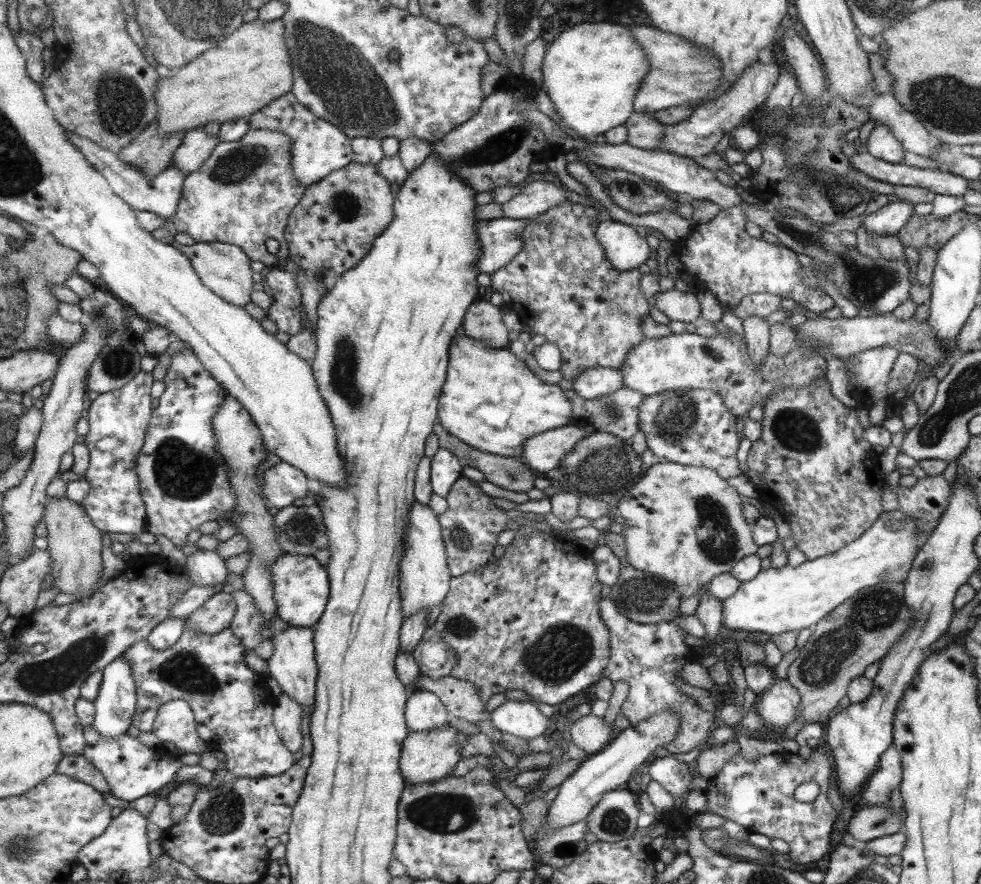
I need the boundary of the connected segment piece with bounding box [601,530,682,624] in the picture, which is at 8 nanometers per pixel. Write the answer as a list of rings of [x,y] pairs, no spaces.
[[[605,530],[601,541],[607,546],[620,562],[620,573],[615,583],[610,586],[611,592],[608,597],[612,599],[616,606],[630,620],[636,623],[655,624],[656,622],[673,622],[679,612],[679,603],[682,599],[682,592],[677,590],[671,582],[667,582],[657,575],[649,574],[645,571],[637,570],[627,560],[625,542],[623,535],[610,533]]]

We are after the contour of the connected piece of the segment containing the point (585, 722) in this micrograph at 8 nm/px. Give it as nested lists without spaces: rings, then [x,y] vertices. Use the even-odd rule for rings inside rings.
[[[591,713],[582,717],[575,715],[575,723],[571,725],[569,732],[573,744],[587,754],[601,751],[615,735],[612,724],[607,724],[603,718]]]

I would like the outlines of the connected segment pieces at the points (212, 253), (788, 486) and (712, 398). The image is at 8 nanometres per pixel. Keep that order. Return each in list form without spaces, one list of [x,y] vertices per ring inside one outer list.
[[[198,242],[190,246],[173,244],[184,253],[185,258],[189,259],[193,271],[196,271],[200,278],[200,282],[215,295],[227,300],[232,306],[245,307],[245,304],[250,303],[250,293],[253,290],[250,260],[239,247],[224,242]]]
[[[825,377],[815,379],[805,387],[779,387],[762,407],[763,418],[757,440],[751,441],[746,456],[746,476],[754,484],[763,504],[772,507],[789,525],[790,536],[798,551],[811,561],[834,554],[848,542],[859,538],[880,516],[881,486],[871,476],[871,470],[863,464],[871,450],[859,425],[857,414],[838,402],[829,391]]]
[[[673,389],[656,395],[643,397],[638,407],[639,430],[645,434],[646,448],[653,452],[655,462],[681,463],[683,466],[709,467],[721,478],[739,476],[735,452],[737,452],[737,434],[735,434],[735,415],[724,406],[723,399],[711,389]]]

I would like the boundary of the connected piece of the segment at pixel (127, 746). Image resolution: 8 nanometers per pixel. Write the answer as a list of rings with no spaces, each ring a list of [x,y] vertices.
[[[94,724],[84,726],[87,745],[84,749],[85,759],[91,762],[105,777],[116,799],[128,803],[137,798],[152,795],[169,782],[176,781],[176,774],[184,765],[171,747],[159,744],[156,748],[146,748],[137,738],[123,734],[121,738],[105,738],[97,732]]]

